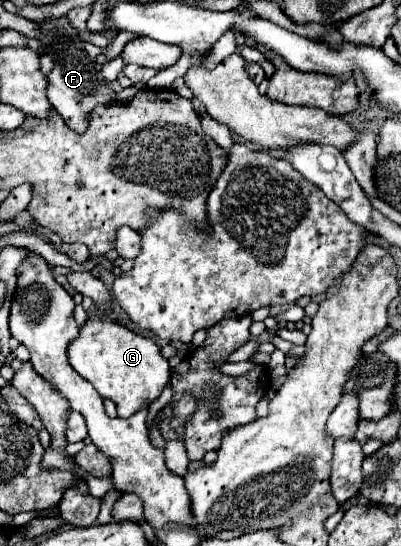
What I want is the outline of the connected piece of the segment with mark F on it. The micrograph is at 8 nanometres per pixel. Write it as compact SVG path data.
M65 16L53 18L53 20L47 18L39 22L39 28L41 28L39 40L45 48L49 48L43 54L53 56L55 60L53 70L47 76L47 98L53 104L53 108L61 114L61 118L69 124L69 128L73 128L75 132L83 132L87 126L87 114L97 104L107 104L117 98L117 94L97 78L95 58L101 54L101 50L91 42L81 40L79 32L69 24Z

